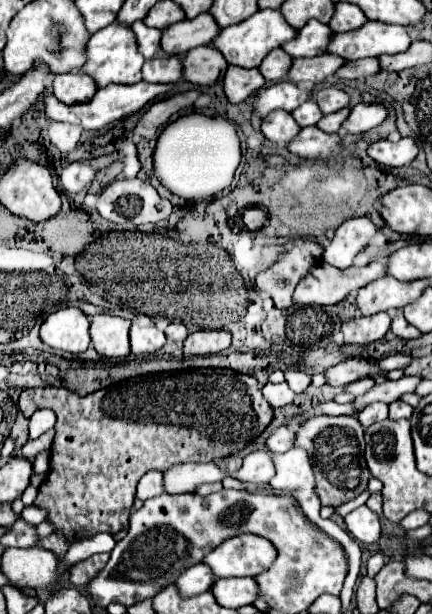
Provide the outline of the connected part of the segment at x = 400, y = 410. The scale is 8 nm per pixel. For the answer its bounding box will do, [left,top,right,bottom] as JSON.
[390,401,412,419]

